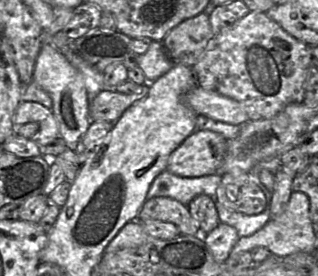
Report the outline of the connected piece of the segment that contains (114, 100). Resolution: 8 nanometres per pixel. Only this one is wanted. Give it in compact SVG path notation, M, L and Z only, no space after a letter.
M145 83L142 90L135 94L101 91L89 106L91 122L106 121L115 123L130 106L145 97L148 92L148 84Z

